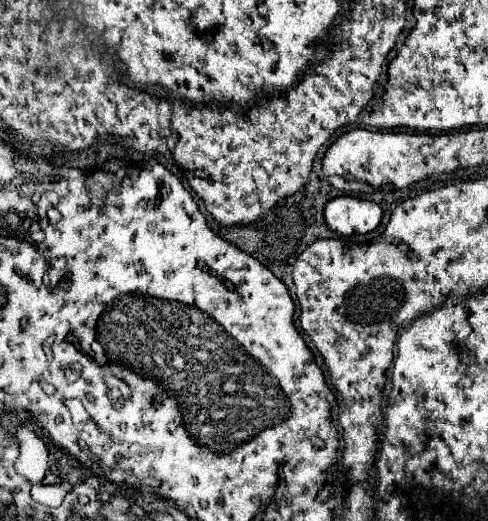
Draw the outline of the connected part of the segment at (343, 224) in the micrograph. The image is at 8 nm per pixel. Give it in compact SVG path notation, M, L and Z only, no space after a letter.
M334 197L324 207L324 221L338 235L374 231L380 225L380 219L380 205L358 197Z

